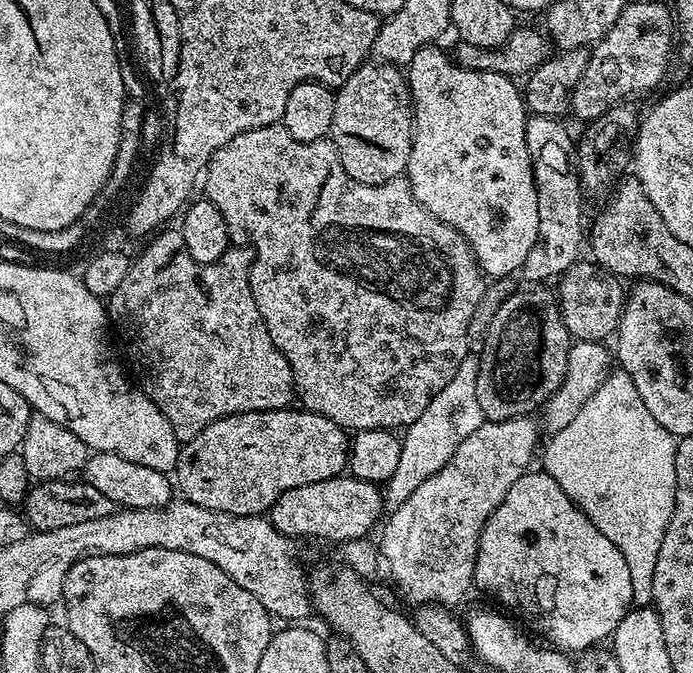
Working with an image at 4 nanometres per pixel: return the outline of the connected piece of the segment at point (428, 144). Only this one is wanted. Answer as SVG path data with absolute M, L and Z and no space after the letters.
M440 46L418 50L406 65L412 91L414 127L406 179L414 198L434 218L449 224L466 238L476 265L485 277L519 273L538 238L538 194L532 173L532 155L526 146L529 113L521 89L511 76L466 70Z

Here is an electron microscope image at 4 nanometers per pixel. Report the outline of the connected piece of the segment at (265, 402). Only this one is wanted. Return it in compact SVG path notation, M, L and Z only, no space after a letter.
M168 230L157 231L147 241L144 253L129 263L126 278L122 278L118 290L106 300L111 323L120 327L124 348L136 367L139 387L166 414L176 439L181 442L198 438L203 428L223 416L289 407L294 400L292 371L278 346L274 346L262 314L258 314L250 290L251 248L230 246L218 262L210 262L211 268L200 268L200 263L192 264L192 260L176 256L182 246L179 231L164 231Z

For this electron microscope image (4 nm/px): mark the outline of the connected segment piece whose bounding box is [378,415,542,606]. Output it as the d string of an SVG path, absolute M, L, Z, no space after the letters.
M531 415L510 418L509 420L490 420L458 450L454 450L454 458L438 474L426 478L402 506L391 509L390 515L383 521L384 537L378 540L378 552L388 563L388 572L396 583L396 588L412 603L412 606L427 606L438 604L441 606L456 606L460 599L471 589L476 575L476 555L478 554L478 542L490 514L506 498L506 490L518 482L524 473L533 467L532 455L537 455L536 439L542 436L541 429L532 421Z

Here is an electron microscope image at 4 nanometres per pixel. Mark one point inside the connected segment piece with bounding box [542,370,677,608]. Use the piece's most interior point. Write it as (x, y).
(616, 463)

